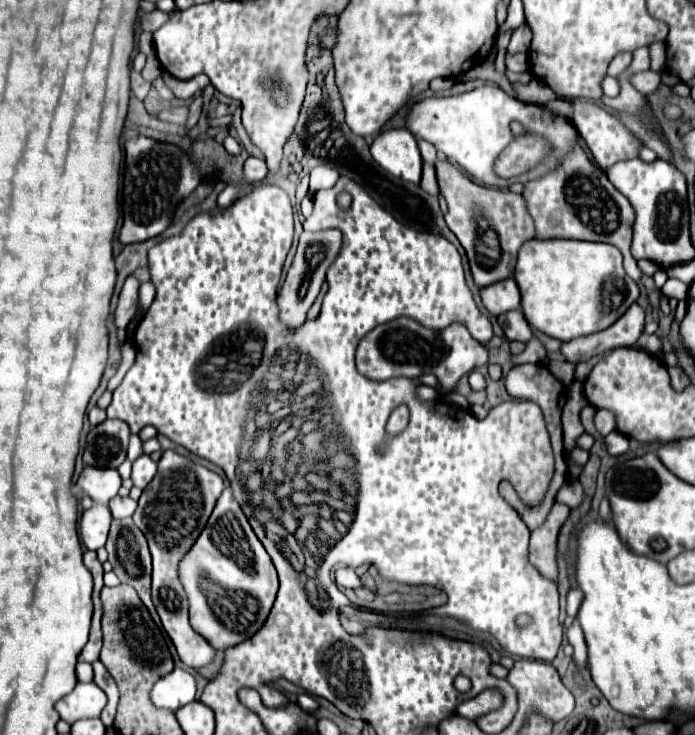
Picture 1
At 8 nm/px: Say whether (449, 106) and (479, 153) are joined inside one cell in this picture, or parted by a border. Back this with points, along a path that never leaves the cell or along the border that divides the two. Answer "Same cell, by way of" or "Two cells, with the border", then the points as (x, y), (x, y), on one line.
Same cell, by way of (458, 130)

